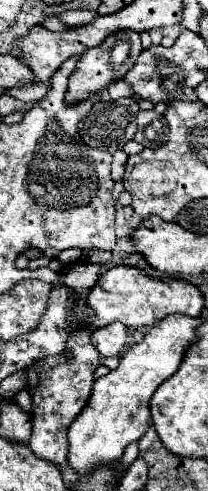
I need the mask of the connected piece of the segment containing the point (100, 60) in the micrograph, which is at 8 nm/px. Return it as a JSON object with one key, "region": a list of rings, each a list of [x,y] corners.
{"region":[[[118,31],[118,33],[110,35],[110,37],[106,37],[102,45],[92,47],[90,51],[86,51],[86,55],[82,55],[78,59],[76,69],[70,75],[66,103],[74,105],[78,101],[86,101],[92,95],[98,95],[100,91],[104,91],[110,83],[118,81],[122,75],[126,75],[126,71],[130,71],[130,67],[134,67],[136,57],[140,55],[140,51],[142,51],[140,35],[134,33],[134,31]]]}

